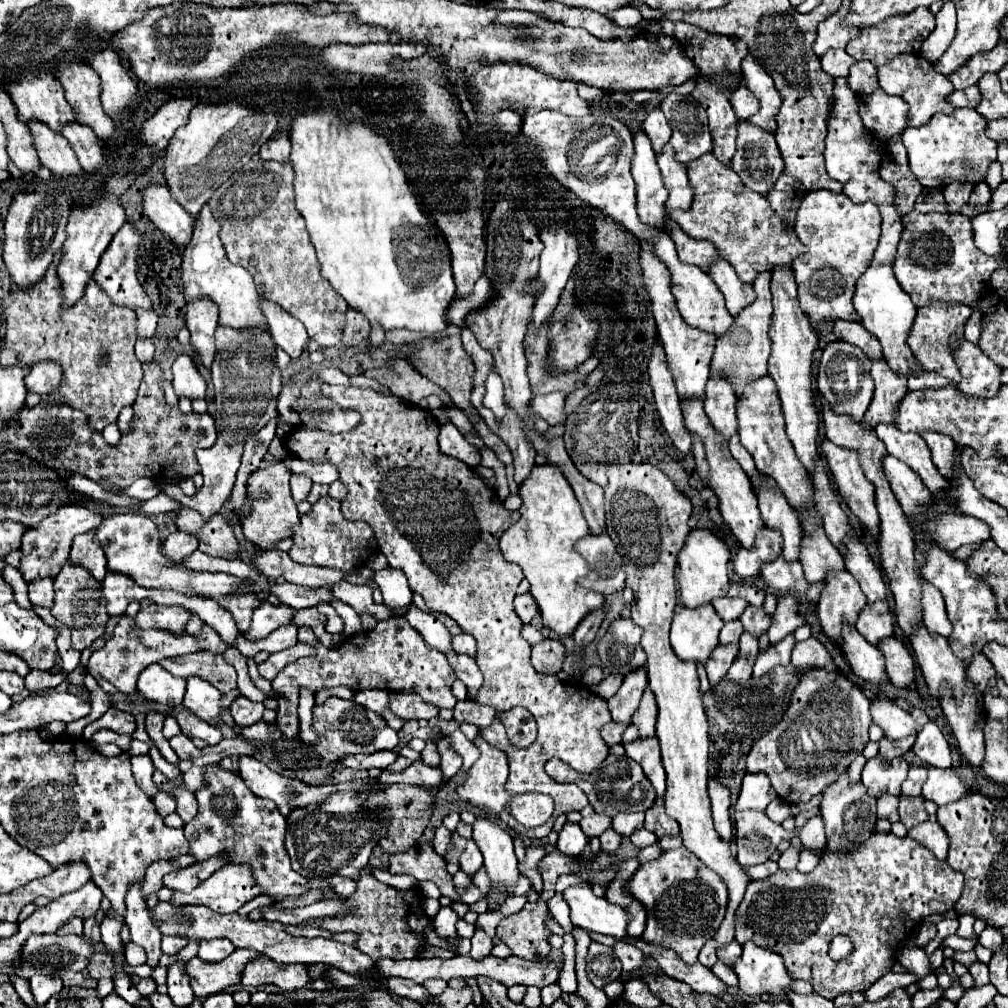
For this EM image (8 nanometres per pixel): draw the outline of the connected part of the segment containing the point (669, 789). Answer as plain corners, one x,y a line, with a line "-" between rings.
624,465
610,467
608,471
608,487
604,489
604,509
608,519
608,535
616,543
616,551
624,557
626,567
626,587
634,589
636,601
632,603
632,621
644,629
642,649
648,655
646,671
648,671
648,687
652,689
658,703
658,723
656,737
662,747
662,763
668,775
664,807
668,817
676,817
680,825
680,835
684,847
702,859
710,869
714,869
720,877
724,877
728,885
728,911
724,923
716,931
716,935
706,943
700,951
698,961
706,967
712,967
716,959
716,949
734,941
734,911
744,897
748,877
738,861
730,853
730,845
716,837
710,813
710,797
708,797
708,721
702,707
700,697
700,681
696,673
696,663
680,663
676,655
672,655
672,647
668,641
668,629
672,621
672,611
676,605
676,559
678,551
684,547
686,535
690,533
688,519
692,513
692,505
688,497
684,497
674,483
652,465

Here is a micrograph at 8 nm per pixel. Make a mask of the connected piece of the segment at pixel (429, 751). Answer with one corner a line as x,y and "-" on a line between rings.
428,739
428,741
426,741
426,747
424,747
424,751
422,751
422,763
430,765
430,767
438,767
440,755
438,755
438,751
436,751
434,739

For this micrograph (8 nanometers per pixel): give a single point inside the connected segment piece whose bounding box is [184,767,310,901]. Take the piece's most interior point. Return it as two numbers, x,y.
231,821

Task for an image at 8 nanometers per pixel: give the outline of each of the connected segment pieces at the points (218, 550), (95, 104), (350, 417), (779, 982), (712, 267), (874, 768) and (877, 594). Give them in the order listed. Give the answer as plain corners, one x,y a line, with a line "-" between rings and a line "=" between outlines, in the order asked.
180,509
176,519
178,531
194,535
198,539
198,549
210,557
224,559
240,559
246,555
244,543
240,543
232,531
232,527
224,521
222,515
214,515
204,519
194,509
=
88,63
62,65
56,73
66,91
68,103
76,109
76,119
82,125
92,127
100,143
106,143
114,135
114,123
102,111
100,105
100,77
=
308,381
302,387
298,403
292,405
292,409
300,413
302,423
310,427
324,427
326,431
338,433
354,429
360,423
360,415
356,411
340,409
330,399
324,399
320,395
320,383
322,381
=
754,943
744,945
740,963
732,969
738,975
740,991
748,997
760,997
764,993
786,995
794,983
782,957
=
714,259
708,265
708,277
722,291
722,295
726,299
726,307
728,307
730,315
734,315
734,317
740,313
742,307
752,303
752,299
756,297
752,287
748,283
740,281
734,267
726,259
=
874,757
866,761
866,767
862,769
862,785
868,789
868,795
876,799
886,793
900,795
900,783
906,779
906,773
908,763
900,757
892,761
=
856,539
856,543
848,543
852,547
852,555
848,555
846,561
846,571
854,575
854,579
860,583
868,603
884,601
886,599
886,585
882,581
880,569
872,563
868,549

